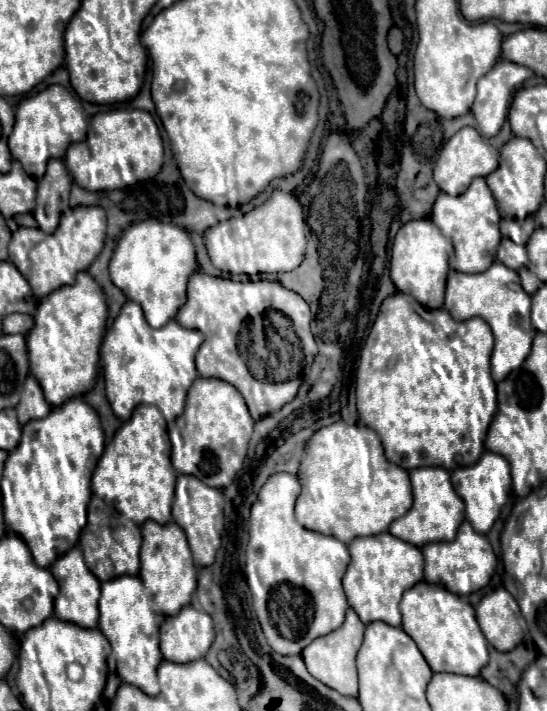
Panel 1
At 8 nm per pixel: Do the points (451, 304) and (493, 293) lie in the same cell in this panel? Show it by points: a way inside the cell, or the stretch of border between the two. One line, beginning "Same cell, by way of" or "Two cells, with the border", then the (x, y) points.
Same cell, by way of (475, 293)

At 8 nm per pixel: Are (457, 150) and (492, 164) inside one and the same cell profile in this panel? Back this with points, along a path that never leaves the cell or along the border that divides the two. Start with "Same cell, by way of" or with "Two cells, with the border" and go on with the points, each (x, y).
Same cell, by way of (478, 152)

